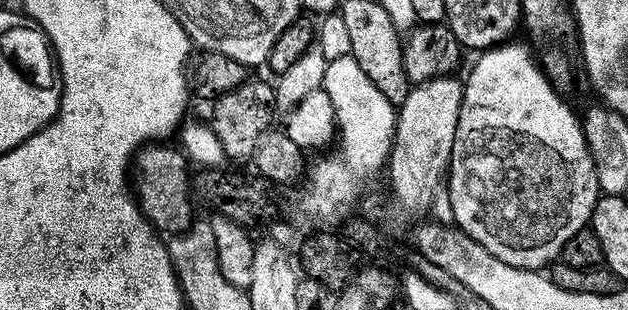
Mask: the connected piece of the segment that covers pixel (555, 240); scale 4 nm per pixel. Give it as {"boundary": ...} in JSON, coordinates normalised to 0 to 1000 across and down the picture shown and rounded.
{"boundary":[[[803,139],[790,145],[785,158],[764,168],[763,200],[750,223],[750,239],[740,248],[737,281],[737,355],[731,374],[731,419],[725,439],[725,471],[718,490],[718,526],[715,535],[715,568],[709,594],[715,616],[715,639],[720,642],[723,723],[740,758],[747,758],[772,810],[791,823],[804,848],[817,861],[831,868],[863,871],[876,858],[895,819],[900,784],[919,758],[919,745],[936,735],[941,710],[941,684],[947,652],[954,645],[957,619],[954,613],[952,577],[946,545],[946,519],[939,500],[939,481],[928,432],[928,397],[924,368],[916,368],[909,355],[909,339],[882,287],[881,261],[863,219],[852,213],[852,184],[833,145],[814,145],[820,139]]]}

